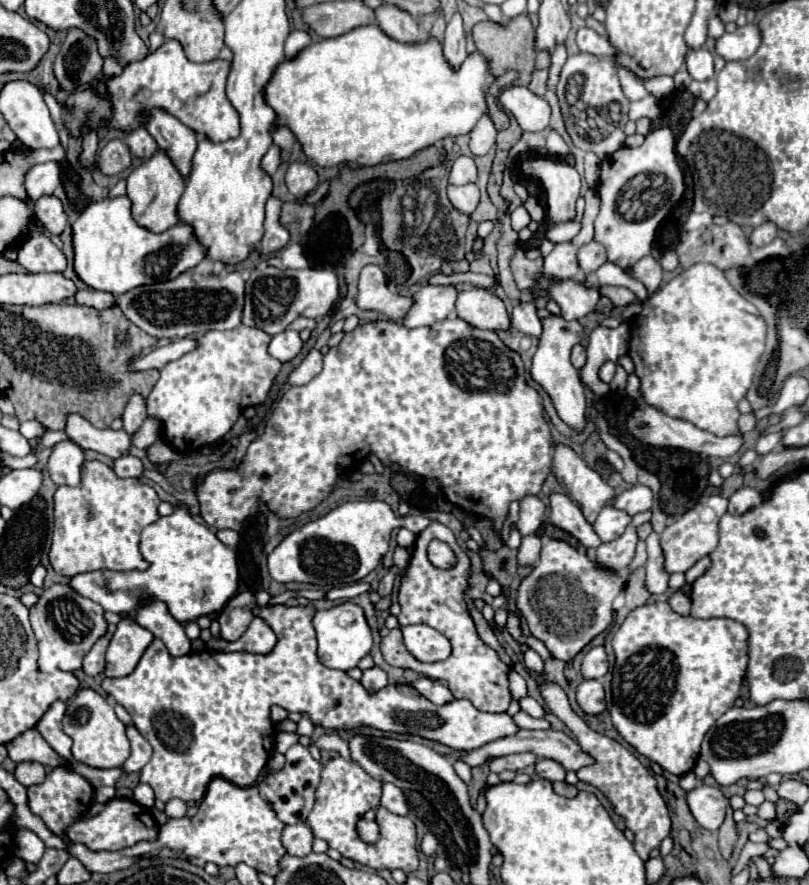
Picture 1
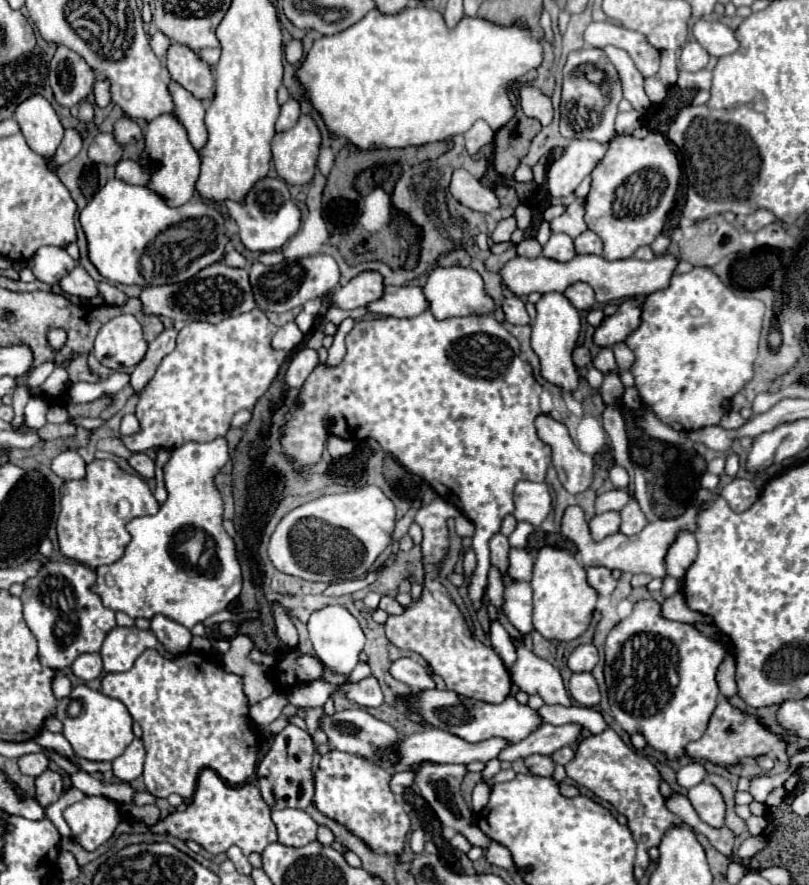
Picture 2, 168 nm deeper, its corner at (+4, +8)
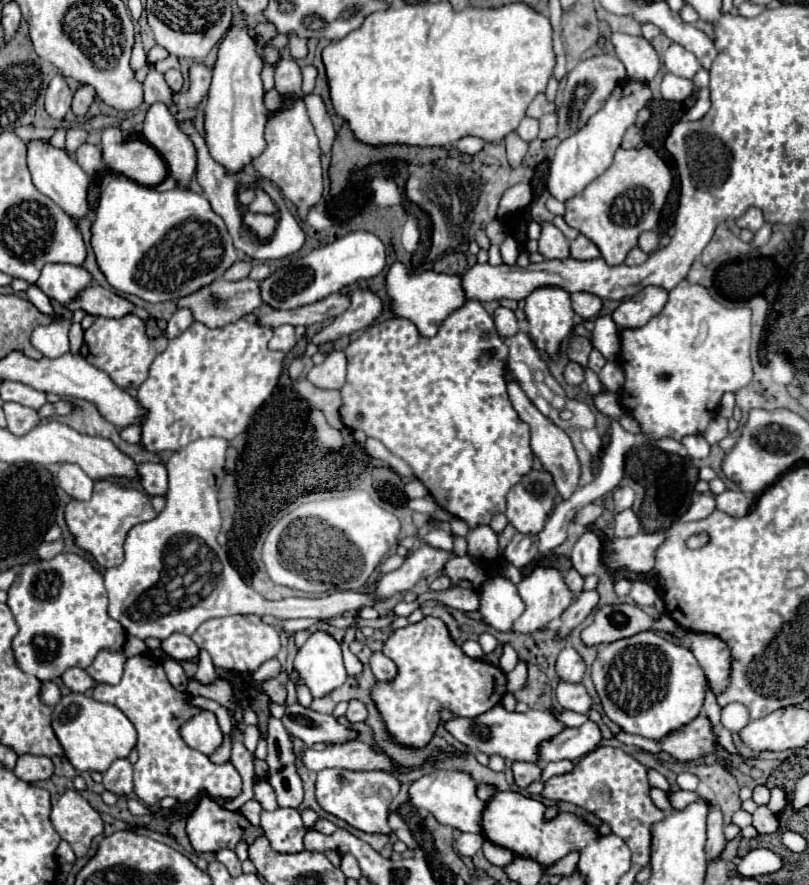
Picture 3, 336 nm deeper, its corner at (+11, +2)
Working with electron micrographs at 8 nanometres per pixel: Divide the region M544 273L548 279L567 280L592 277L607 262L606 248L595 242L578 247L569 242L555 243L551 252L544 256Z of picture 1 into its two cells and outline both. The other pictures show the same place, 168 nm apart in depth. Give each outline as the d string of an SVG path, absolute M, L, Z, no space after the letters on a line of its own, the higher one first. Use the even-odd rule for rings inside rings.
M593 239L592 242L578 247L577 261L581 276L591 278L607 262L606 248Z
M569 242L555 243L544 256L544 273L548 279L567 280L581 278L577 261L578 246Z

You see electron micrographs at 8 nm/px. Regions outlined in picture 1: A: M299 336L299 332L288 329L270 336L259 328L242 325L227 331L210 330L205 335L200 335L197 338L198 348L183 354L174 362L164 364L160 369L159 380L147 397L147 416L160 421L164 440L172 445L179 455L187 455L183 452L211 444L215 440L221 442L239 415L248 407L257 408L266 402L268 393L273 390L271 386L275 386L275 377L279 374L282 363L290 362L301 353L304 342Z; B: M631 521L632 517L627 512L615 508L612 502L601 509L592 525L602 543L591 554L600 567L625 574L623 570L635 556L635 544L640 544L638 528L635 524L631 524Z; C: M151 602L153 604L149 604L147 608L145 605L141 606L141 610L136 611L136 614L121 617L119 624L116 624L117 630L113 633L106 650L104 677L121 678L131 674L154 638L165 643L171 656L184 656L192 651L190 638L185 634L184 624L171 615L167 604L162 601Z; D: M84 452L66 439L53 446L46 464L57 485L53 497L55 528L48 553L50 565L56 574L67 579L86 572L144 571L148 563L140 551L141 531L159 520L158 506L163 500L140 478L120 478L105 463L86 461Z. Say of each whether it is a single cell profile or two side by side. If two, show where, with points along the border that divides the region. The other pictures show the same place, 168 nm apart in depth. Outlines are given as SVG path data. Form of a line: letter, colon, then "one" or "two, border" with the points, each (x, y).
A: two, border (272, 336), (268, 343), (267, 352), (281, 363)
B: two, border (630, 523), (615, 539), (602, 542)
C: two, border (134, 615), (134, 619), (154, 637)
D: two, border (85, 461), (79, 470), (80, 481), (78, 484), (74, 486), (62, 484), (57, 487)

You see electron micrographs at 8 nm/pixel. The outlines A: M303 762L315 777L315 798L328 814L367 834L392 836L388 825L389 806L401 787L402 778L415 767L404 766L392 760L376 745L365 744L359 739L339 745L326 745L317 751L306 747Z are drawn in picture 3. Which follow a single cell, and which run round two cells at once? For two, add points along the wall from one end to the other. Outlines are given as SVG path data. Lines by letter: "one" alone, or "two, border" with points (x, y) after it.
A: two, border (316, 774), (325, 767), (339, 767), (351, 771), (376, 769), (400, 776)

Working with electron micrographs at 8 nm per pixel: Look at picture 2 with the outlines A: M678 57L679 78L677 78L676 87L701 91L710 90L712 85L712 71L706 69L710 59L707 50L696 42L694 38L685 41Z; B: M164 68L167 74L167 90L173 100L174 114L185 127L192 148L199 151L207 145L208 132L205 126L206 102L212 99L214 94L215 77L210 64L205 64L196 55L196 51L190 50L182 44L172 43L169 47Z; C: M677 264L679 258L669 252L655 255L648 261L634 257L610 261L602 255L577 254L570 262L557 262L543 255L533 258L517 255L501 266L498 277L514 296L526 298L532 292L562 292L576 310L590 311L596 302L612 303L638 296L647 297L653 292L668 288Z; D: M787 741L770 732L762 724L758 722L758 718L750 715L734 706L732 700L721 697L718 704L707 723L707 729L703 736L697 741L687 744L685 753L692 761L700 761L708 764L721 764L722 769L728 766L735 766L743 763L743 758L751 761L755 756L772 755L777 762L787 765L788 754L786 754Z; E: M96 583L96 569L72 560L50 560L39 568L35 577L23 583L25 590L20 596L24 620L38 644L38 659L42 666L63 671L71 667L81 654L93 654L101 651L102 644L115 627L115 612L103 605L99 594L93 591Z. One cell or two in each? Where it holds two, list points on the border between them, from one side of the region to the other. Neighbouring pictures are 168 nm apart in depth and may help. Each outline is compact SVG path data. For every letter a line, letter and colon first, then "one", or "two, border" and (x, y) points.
A: two, border (705, 69), (696, 71), (679, 70)
B: two, border (168, 78), (176, 80), (205, 102)
C: two, border (563, 292), (573, 283), (583, 281), (594, 291), (597, 301)
D: one
E: one

